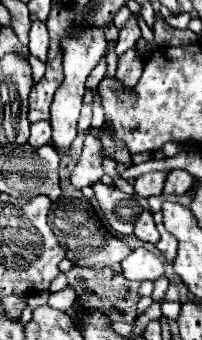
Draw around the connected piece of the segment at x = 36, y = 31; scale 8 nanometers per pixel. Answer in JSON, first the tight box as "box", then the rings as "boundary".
{"box":[29,20,49,62],"boundary":[[[33,20],[31,30],[29,30],[29,52],[37,56],[39,60],[47,62],[47,52],[49,52],[49,34],[45,22]]]}

